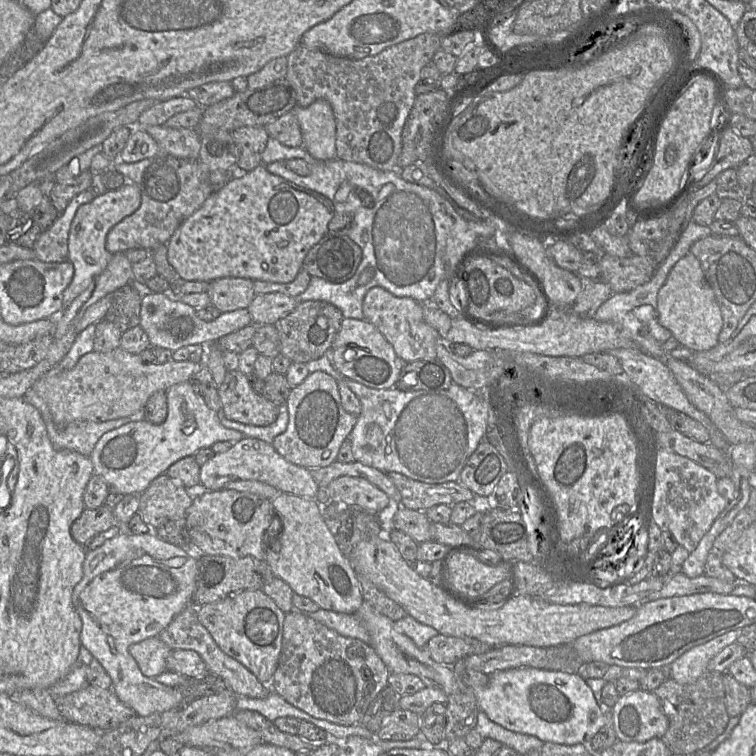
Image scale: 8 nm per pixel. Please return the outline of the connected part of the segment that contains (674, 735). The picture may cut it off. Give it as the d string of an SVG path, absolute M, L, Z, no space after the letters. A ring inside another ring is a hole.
M706 671L695 682L679 684L671 678L654 692L669 726L661 740L673 755L694 753L707 746L725 730L729 721L726 710L723 673Z

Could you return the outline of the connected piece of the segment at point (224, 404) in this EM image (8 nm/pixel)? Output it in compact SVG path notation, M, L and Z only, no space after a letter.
M238 369L226 372L217 391L221 400L221 414L230 420L247 425L268 426L278 417L278 406L264 395L257 394L247 376Z

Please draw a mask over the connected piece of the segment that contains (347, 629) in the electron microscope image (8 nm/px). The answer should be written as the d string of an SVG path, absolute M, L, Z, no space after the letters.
M323 609L306 614L342 636L359 639L369 645L371 643L366 628L356 614L337 613Z

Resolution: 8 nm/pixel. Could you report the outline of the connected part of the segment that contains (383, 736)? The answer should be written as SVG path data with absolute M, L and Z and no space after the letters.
M396 708L382 721L376 734L382 741L407 741L416 737L419 732L419 715Z

